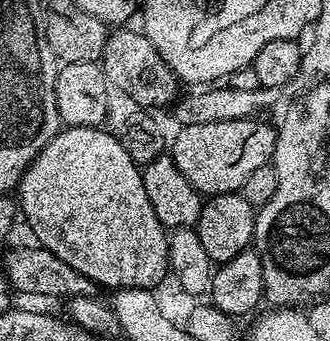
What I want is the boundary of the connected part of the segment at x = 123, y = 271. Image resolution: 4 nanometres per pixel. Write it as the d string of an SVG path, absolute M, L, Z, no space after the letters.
M68 125L60 128L59 133L51 142L47 144L41 152L33 159L33 163L19 181L17 190L17 205L21 210L21 217L27 220L29 228L35 232L35 237L40 246L49 251L53 251L53 255L57 255L57 259L65 259L65 263L69 263L69 267L73 267L73 271L81 271L81 275L85 275L89 279L93 279L104 290L118 291L121 289L150 289L154 290L155 285L159 285L163 280L168 280L169 266L167 264L167 238L168 230L163 228L161 219L157 219L157 214L153 212L153 203L149 203L149 195L145 195L145 183L140 166L136 165L135 160L129 155L129 151L125 151L125 147L121 147L121 143L113 134L107 132L103 127L77 127L76 125Z

